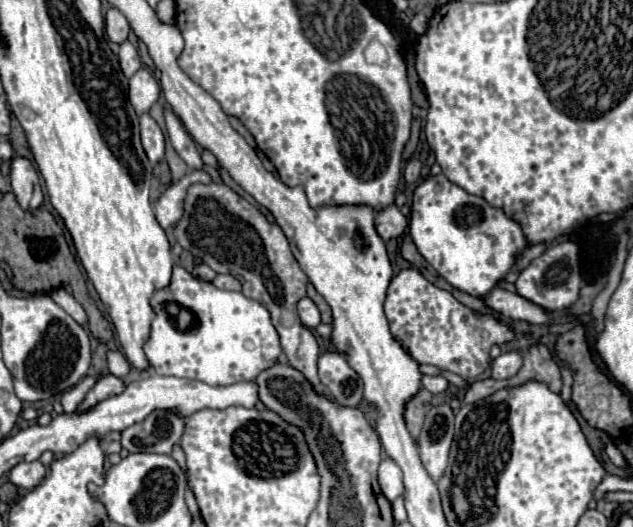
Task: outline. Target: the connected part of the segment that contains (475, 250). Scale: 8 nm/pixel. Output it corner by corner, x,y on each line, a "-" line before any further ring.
443,173
427,177
417,185
411,203
411,239
425,261
455,289
473,297
485,297
497,281
513,267
515,257
527,249
521,227
501,209
491,207
485,199
469,195
451,183

